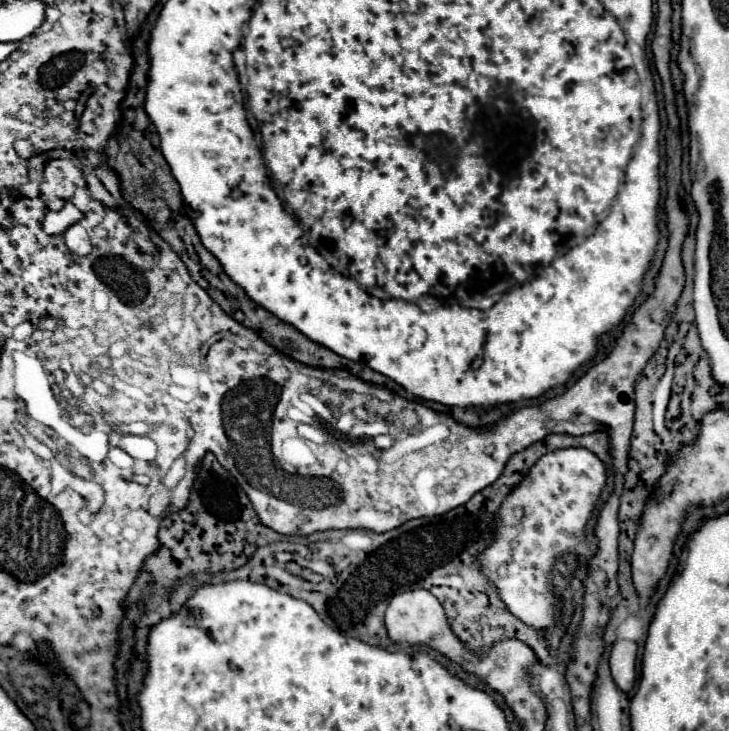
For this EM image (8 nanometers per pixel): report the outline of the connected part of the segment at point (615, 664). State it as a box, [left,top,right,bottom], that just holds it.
[610,641,638,693]

